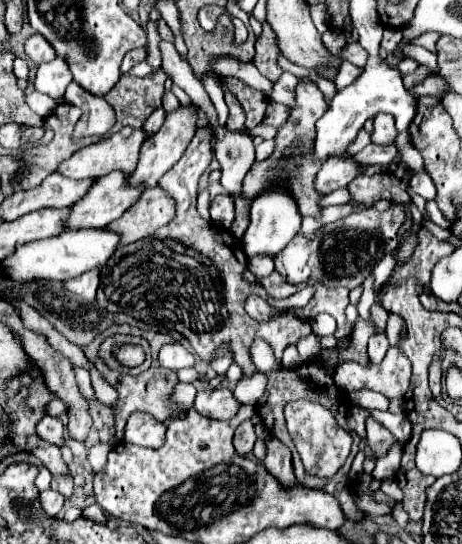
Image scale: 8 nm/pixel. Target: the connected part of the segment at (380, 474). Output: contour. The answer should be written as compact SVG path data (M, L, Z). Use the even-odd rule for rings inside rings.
M396 443L388 451L386 457L380 457L376 461L376 469L372 471L374 479L392 479L400 467L400 457L402 457L402 445Z

